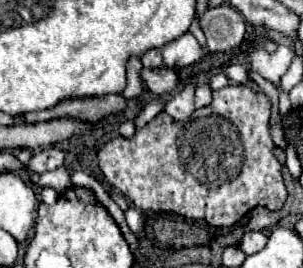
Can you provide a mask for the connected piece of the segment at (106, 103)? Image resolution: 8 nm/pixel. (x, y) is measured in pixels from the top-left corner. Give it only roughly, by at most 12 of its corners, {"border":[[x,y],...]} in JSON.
{"border":[[123,96],[69,98],[23,114],[27,124],[77,116],[97,122],[123,112]]}

